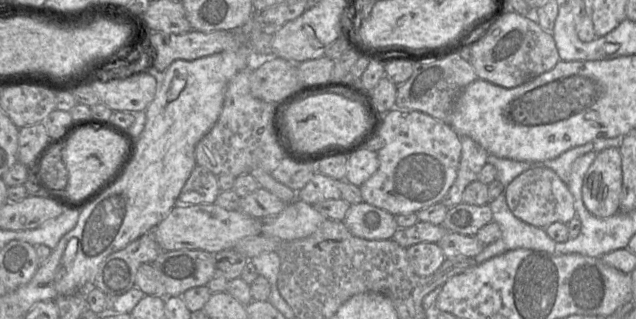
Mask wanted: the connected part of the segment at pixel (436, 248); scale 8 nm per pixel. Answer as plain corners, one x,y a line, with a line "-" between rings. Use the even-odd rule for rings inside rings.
433,242
414,244
406,252
413,271
422,277
433,274
446,259
441,247

